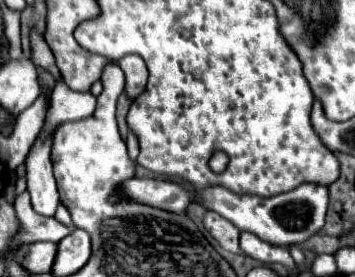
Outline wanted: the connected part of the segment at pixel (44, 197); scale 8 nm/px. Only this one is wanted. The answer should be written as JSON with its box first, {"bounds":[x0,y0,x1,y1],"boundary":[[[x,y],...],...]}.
{"bounds":[27,138,59,216],"boundary":[[[51,138],[37,142],[27,156],[27,190],[37,214],[49,216],[59,204],[59,192],[51,168]]]}

